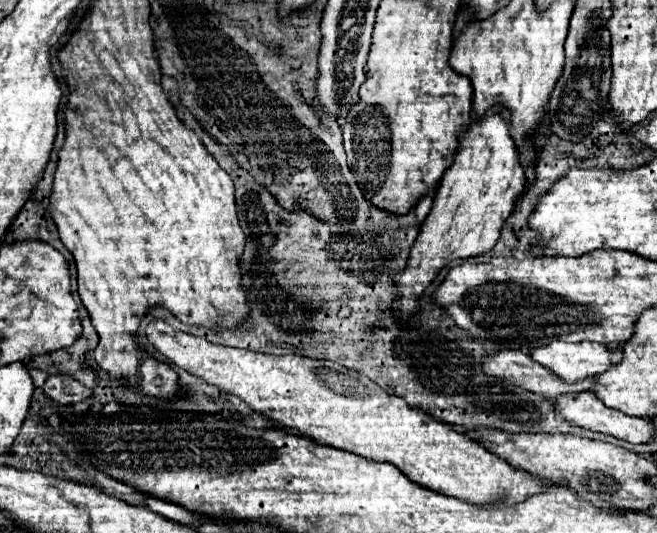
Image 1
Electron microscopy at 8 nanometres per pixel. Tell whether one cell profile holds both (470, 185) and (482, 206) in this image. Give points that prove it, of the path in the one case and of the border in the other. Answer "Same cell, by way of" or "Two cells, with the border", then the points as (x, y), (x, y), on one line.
Same cell, by way of (478, 203)

